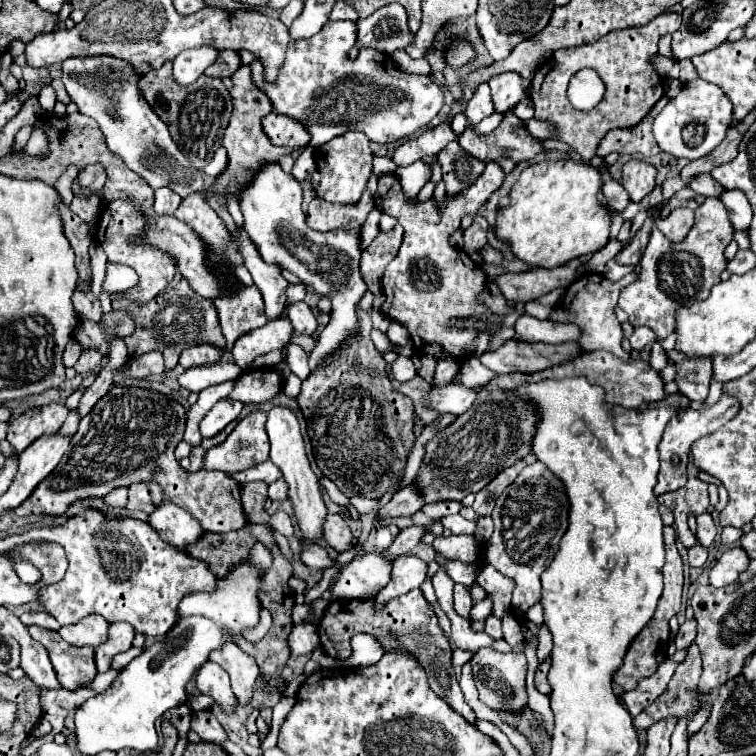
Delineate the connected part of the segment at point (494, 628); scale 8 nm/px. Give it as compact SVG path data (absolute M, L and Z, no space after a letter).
M492 615L492 617L486 619L486 629L484 629L484 631L486 631L494 641L498 641L498 639L502 639L502 629L500 629L500 627L502 627L502 621Z

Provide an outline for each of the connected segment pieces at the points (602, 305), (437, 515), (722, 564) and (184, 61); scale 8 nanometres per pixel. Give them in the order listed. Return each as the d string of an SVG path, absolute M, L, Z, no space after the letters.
M630 271L620 281L610 281L608 277L604 277L600 273L586 273L586 275L582 275L578 281L574 281L566 289L566 297L564 297L560 309L554 309L550 319L552 321L560 321L560 323L574 323L574 325L578 325L584 331L582 339L580 339L580 345L582 345L584 351L604 349L604 351L610 351L610 353L622 357L622 359L628 359L628 353L624 353L624 349L620 347L622 323L616 319L614 307L616 307L620 289L630 285L630 283L634 283L636 279L638 279L636 271Z
M438 501L438 503L428 503L422 507L422 511L430 517L430 519L442 519L450 513L458 513L462 507L462 503L458 501Z
M742 547L728 549L718 563L710 569L709 583L714 587L726 587L738 579L738 575L748 567L750 559Z
M198 47L198 49L188 49L182 51L176 59L174 59L174 81L178 81L178 85L190 85L194 83L208 65L212 65L216 61L218 51L212 47Z

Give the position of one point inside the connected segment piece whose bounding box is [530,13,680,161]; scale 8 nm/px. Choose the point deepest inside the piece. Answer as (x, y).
(621, 58)

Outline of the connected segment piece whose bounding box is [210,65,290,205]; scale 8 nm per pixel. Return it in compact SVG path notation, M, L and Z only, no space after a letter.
M242 65L234 75L232 75L232 81L234 81L234 89L230 91L232 95L232 103L234 103L234 111L232 111L232 117L230 117L230 125L224 133L224 149L228 151L228 165L224 169L222 175L218 175L214 179L214 183L210 185L210 191L212 195L228 205L228 193L232 193L236 199L240 199L240 191L246 189L246 185L250 185L250 181L254 181L254 173L258 169L262 169L262 165L266 163L278 163L278 159L286 153L290 153L290 149L282 149L282 147L274 147L268 137L264 135L262 131L262 125L260 125L260 119L272 111L272 105L268 101L268 97L254 87L252 79L250 79L250 67L248 65Z

